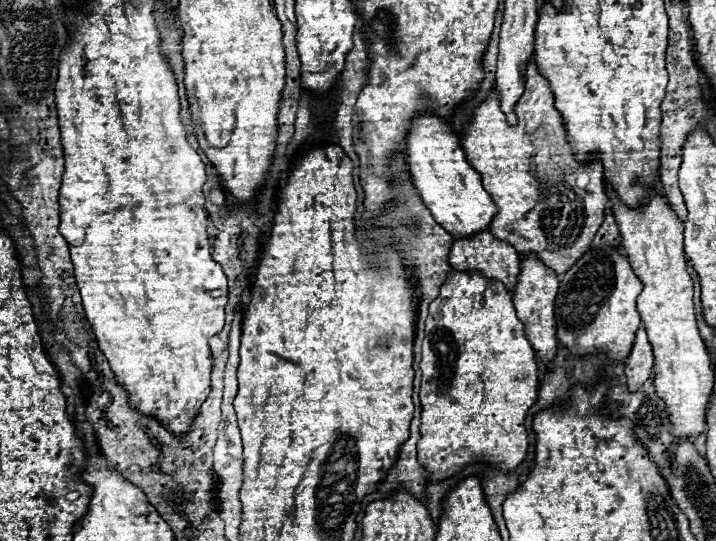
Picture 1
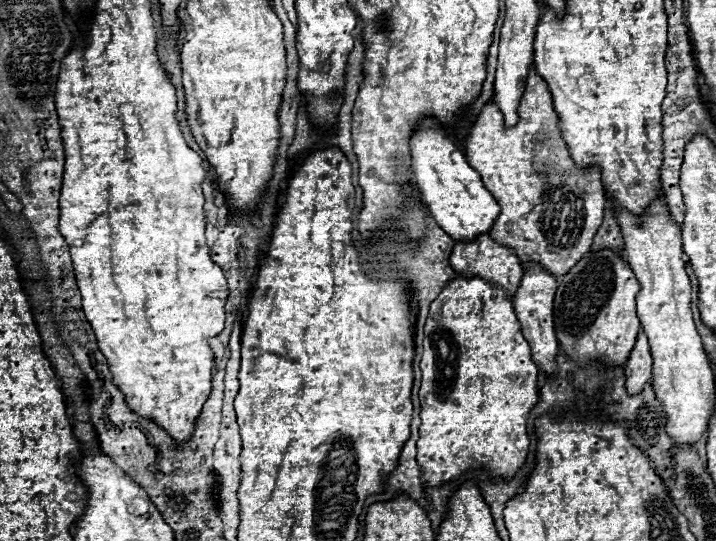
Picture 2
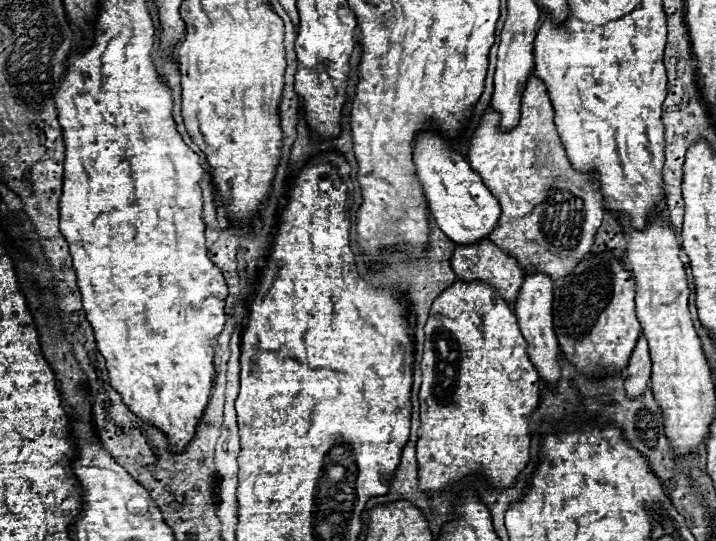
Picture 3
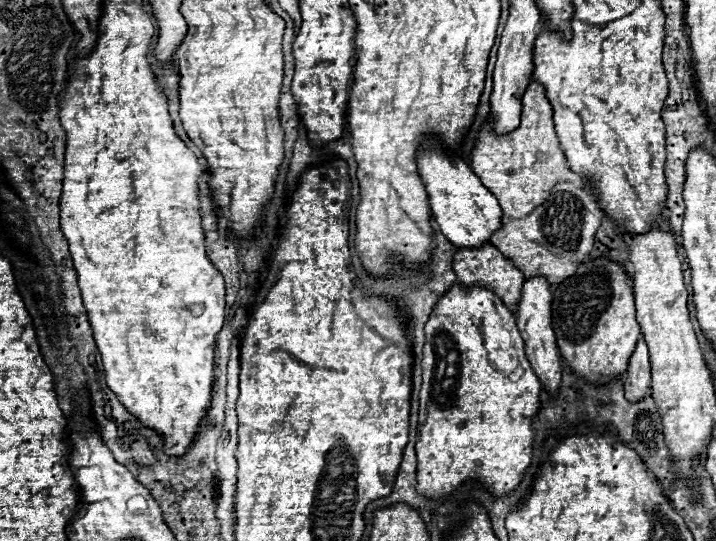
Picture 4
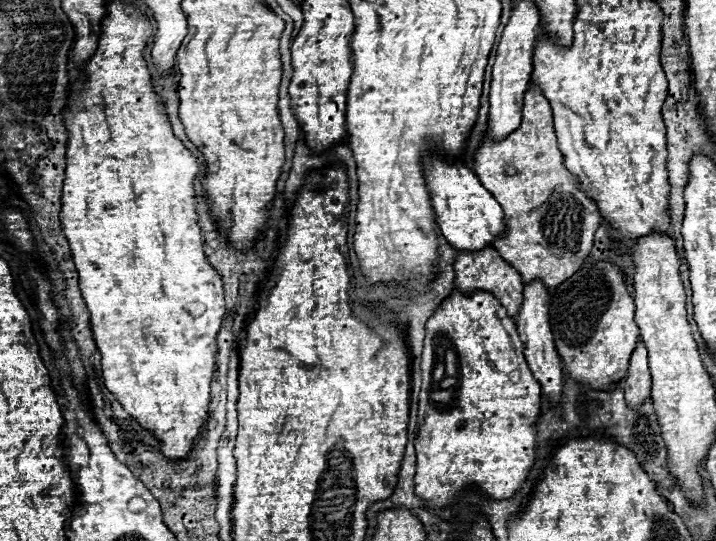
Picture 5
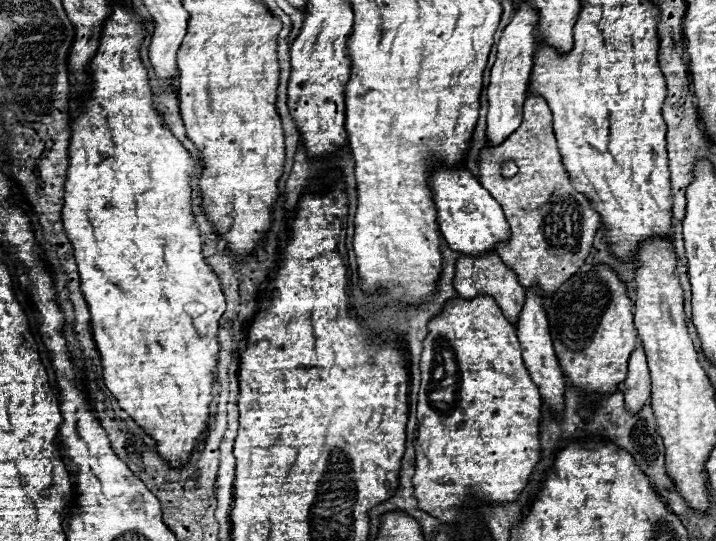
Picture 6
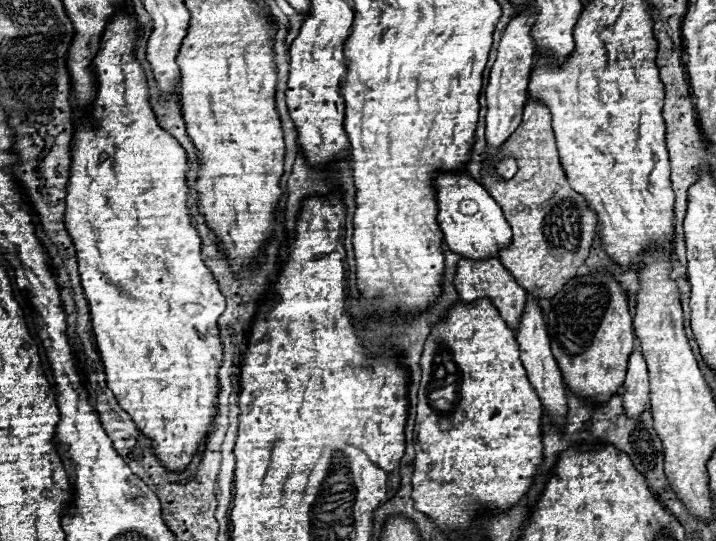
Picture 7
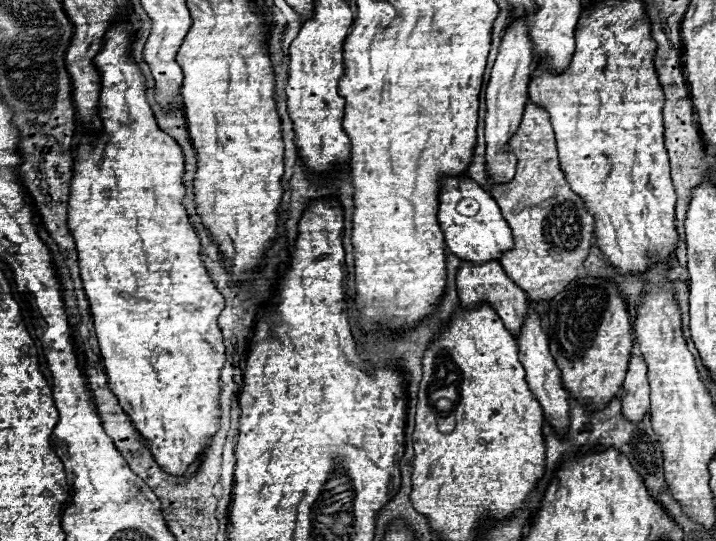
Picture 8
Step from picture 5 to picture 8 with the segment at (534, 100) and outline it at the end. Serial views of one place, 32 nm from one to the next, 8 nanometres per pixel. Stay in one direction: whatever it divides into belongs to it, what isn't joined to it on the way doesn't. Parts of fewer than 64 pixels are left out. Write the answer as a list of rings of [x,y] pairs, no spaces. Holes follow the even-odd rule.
[[[532,102],[526,104],[524,120],[508,148],[518,156],[518,172],[510,184],[490,188],[514,234],[514,248],[500,258],[500,264],[510,274],[510,280],[526,290],[532,302],[550,302],[554,294],[560,294],[578,276],[578,268],[592,246],[594,216],[586,212],[584,202],[570,190],[558,168],[554,132],[544,108]]]

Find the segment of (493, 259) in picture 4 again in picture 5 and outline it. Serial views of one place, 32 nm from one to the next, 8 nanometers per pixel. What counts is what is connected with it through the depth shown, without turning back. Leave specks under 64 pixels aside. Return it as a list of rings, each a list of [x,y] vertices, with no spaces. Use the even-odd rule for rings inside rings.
[[[484,248],[480,252],[460,252],[456,256],[454,270],[456,270],[454,286],[458,290],[462,290],[462,294],[472,294],[474,290],[486,290],[502,302],[502,306],[506,308],[510,318],[518,316],[518,310],[522,306],[522,298],[524,298],[524,294],[522,294],[524,284],[520,282],[520,274],[512,266],[508,266],[494,248]]]

